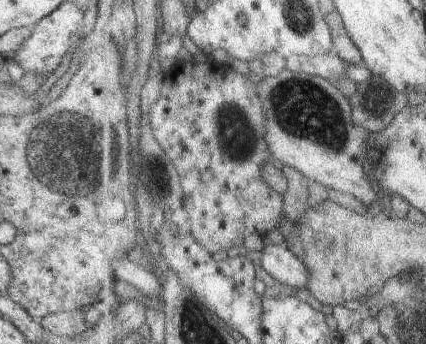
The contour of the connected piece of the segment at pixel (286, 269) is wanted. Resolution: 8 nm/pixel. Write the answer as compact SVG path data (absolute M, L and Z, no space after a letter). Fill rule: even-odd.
M287 243L273 244L263 249L260 264L279 283L295 288L307 287L311 281L311 271L303 257L295 255Z

